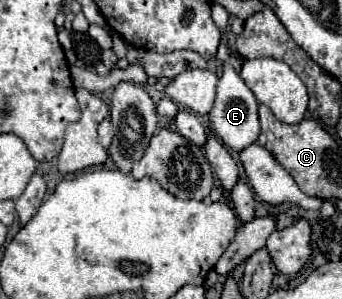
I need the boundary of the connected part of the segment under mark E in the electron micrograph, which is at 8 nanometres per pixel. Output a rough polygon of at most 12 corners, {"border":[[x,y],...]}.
{"border":[[225,63],[213,133],[243,151],[259,137],[257,99]]}

